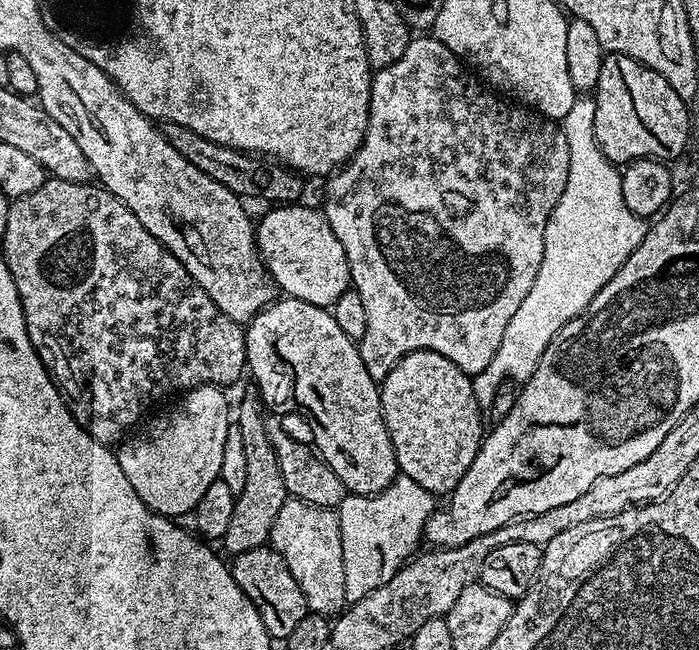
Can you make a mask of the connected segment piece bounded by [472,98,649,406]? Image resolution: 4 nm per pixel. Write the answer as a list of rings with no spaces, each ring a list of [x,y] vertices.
[[[577,98],[574,106],[570,106],[570,114],[562,121],[562,131],[566,138],[566,146],[570,150],[570,170],[566,174],[566,186],[562,190],[562,198],[558,206],[550,214],[544,231],[544,253],[542,266],[534,278],[534,286],[530,286],[530,294],[522,298],[522,306],[510,318],[506,330],[502,334],[502,342],[498,342],[498,350],[494,350],[494,358],[490,358],[490,366],[482,370],[472,380],[472,389],[476,395],[476,403],[481,406],[491,404],[494,394],[500,389],[501,384],[511,382],[513,385],[522,386],[534,374],[540,361],[540,355],[550,346],[554,334],[566,326],[618,274],[618,270],[634,254],[634,250],[647,234],[649,225],[641,217],[636,216],[622,202],[622,182],[620,181],[621,169],[611,161],[605,159],[598,142],[594,138],[594,106],[595,99]]]

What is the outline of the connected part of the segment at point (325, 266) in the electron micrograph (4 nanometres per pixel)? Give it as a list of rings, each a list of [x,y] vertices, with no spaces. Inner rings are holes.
[[[304,202],[272,206],[254,228],[256,250],[271,283],[285,297],[319,308],[331,309],[336,299],[350,288],[348,260],[342,246],[324,221],[323,211],[307,208]]]

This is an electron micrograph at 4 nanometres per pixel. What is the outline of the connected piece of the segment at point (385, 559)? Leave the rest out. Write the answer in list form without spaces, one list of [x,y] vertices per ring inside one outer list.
[[[397,475],[386,490],[373,496],[345,495],[338,509],[342,530],[342,566],[346,574],[346,601],[370,595],[374,586],[384,584],[421,547],[424,523],[432,517],[434,497],[418,482]]]

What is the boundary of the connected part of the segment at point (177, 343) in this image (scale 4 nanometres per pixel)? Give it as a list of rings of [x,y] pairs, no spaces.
[[[48,178],[42,186],[38,186],[38,190],[13,199],[8,206],[6,226],[2,229],[4,236],[2,259],[6,262],[14,286],[18,290],[28,341],[40,357],[40,363],[52,377],[52,382],[67,404],[69,412],[76,419],[76,425],[100,444],[112,446],[123,441],[141,423],[140,415],[151,406],[152,400],[160,400],[171,392],[183,394],[190,388],[198,387],[199,384],[225,386],[224,384],[234,383],[240,375],[245,375],[244,332],[237,321],[226,318],[220,313],[212,299],[193,283],[179,260],[140,225],[136,215],[117,196],[103,187],[91,188],[92,186],[88,182]]]

